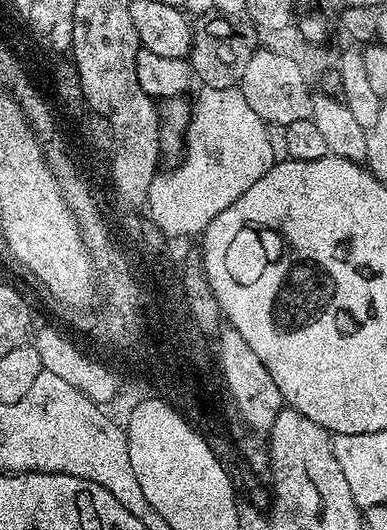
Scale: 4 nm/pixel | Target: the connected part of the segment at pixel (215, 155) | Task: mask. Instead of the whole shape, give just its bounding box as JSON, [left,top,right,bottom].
[145,87,277,238]

